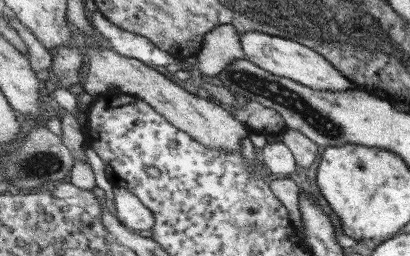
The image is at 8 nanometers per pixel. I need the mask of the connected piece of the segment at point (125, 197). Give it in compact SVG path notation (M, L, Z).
M113 187L113 205L116 218L122 226L146 234L154 224L152 212L148 210L132 192L120 187Z

